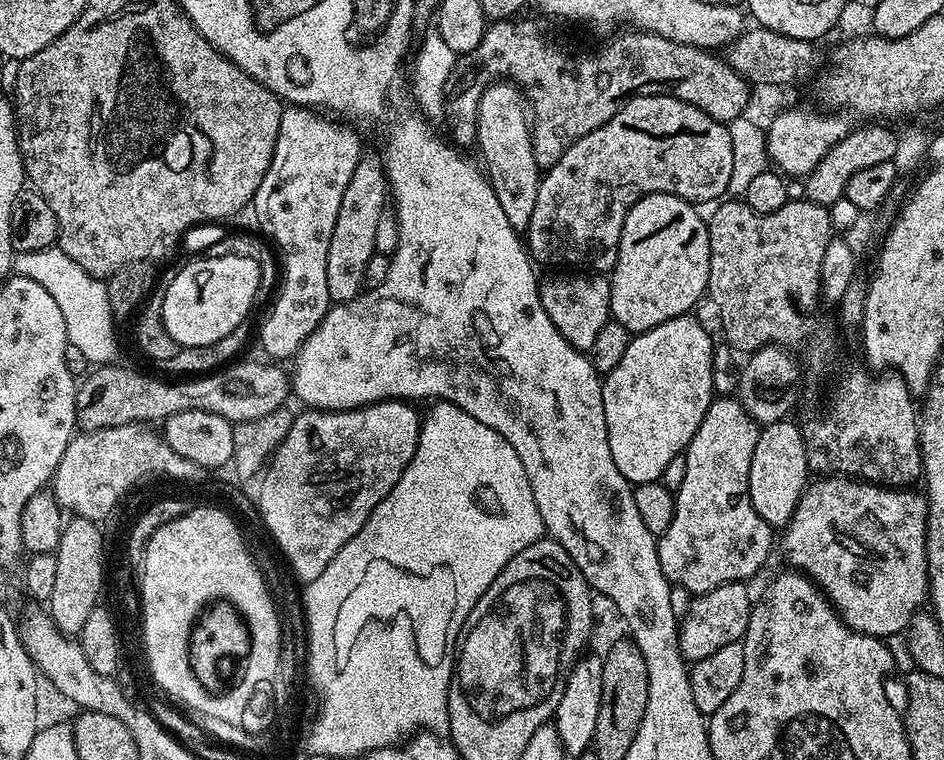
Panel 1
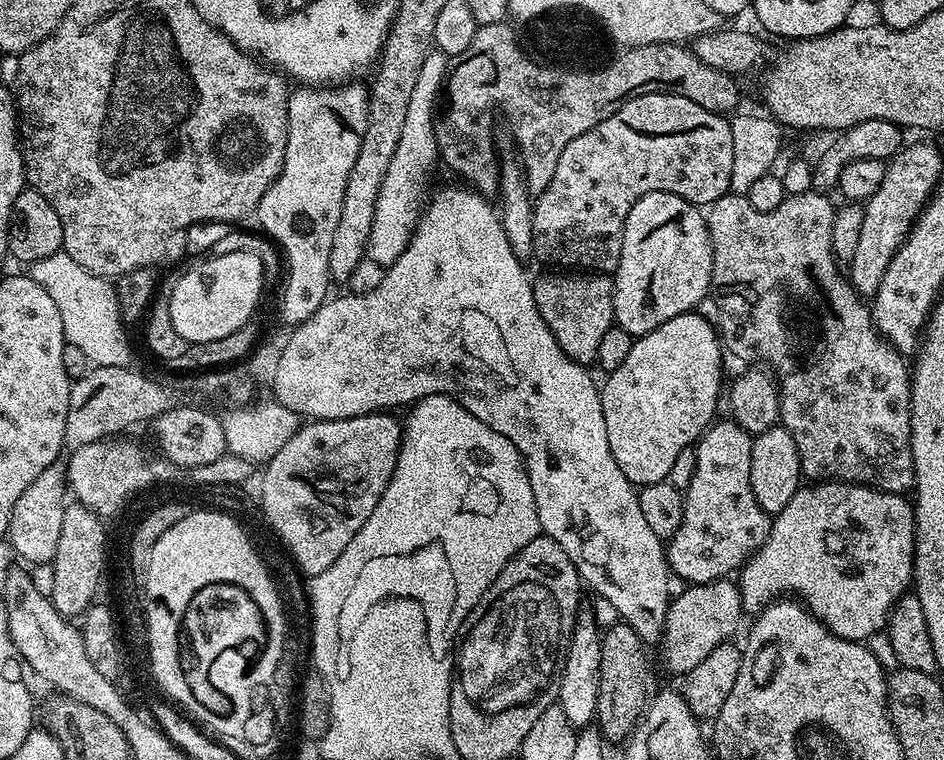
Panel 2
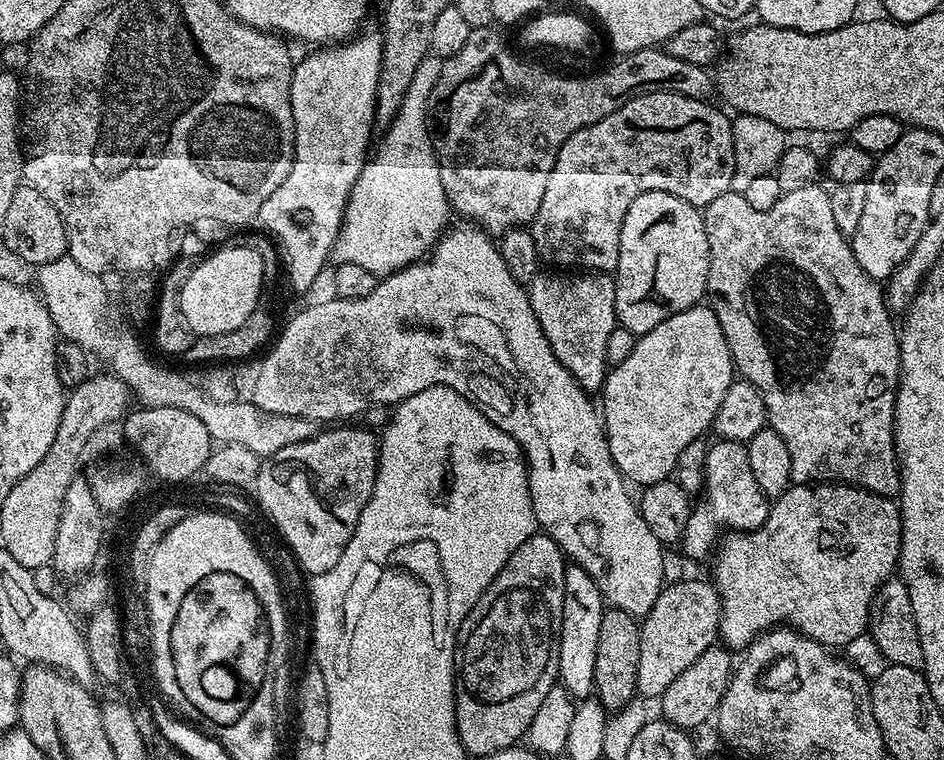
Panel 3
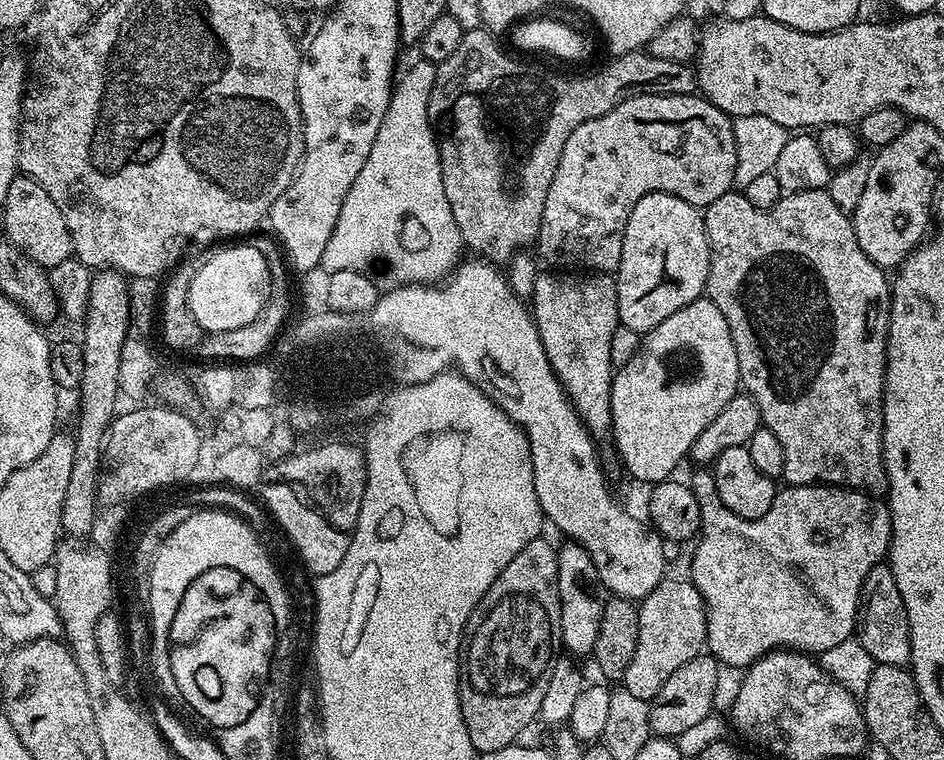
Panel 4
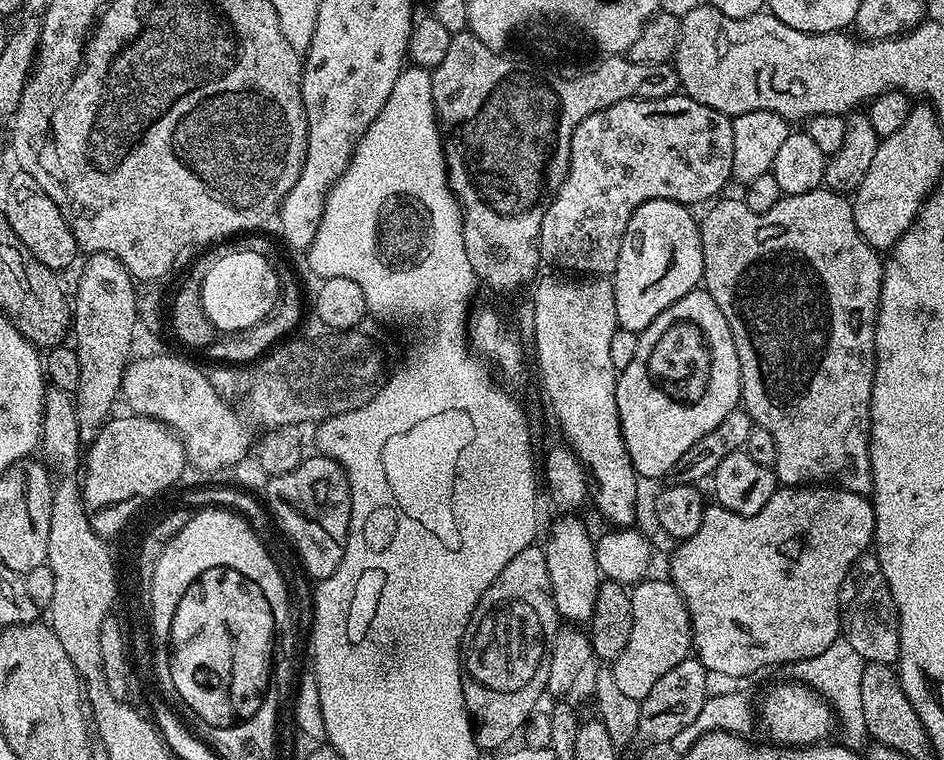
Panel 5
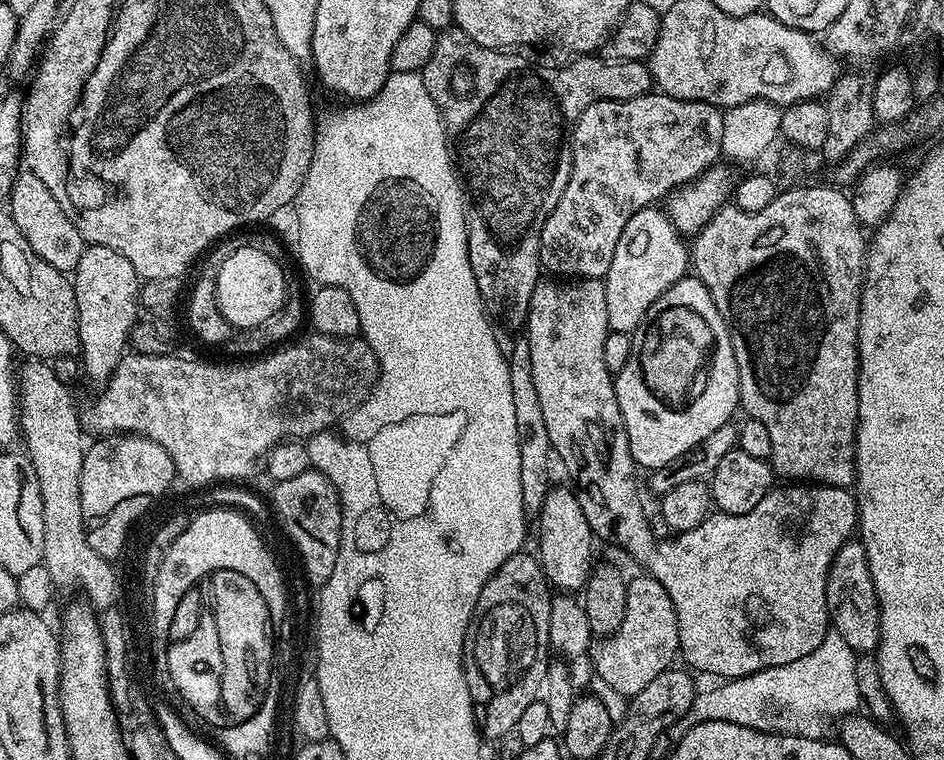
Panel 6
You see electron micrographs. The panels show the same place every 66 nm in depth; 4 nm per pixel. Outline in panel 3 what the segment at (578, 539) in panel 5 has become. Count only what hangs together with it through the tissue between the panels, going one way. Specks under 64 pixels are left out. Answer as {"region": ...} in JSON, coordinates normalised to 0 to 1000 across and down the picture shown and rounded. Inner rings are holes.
{"region":[[[603,741],[597,749],[597,796],[595,797],[595,834],[591,850],[591,895],[608,918],[623,918],[631,903],[633,871],[633,833],[642,804],[642,791],[629,761],[617,745]]]}

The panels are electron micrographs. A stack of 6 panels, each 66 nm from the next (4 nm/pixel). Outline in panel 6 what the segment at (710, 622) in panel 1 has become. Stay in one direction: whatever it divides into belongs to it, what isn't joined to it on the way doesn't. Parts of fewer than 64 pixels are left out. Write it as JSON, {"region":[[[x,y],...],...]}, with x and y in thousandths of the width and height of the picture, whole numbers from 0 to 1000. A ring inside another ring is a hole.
{"region":[[[685,755],[668,759],[665,763],[665,796],[663,813],[659,824],[648,837],[641,837],[625,853],[625,864],[629,884],[638,889],[639,896],[655,913],[668,918],[676,913],[697,887],[713,878],[717,867],[720,846],[718,845],[718,813],[714,808],[714,795],[701,766]]]}

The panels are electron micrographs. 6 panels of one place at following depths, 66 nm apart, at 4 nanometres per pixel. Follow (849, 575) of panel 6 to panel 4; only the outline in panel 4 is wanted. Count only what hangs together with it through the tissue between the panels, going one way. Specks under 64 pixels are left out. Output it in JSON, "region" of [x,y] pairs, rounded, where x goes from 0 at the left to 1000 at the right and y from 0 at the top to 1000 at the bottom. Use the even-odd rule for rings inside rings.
{"region":[[[929,745],[922,750],[922,755],[917,755],[911,778],[909,841],[928,874],[958,876],[966,867],[960,792],[956,792],[956,782],[951,776],[951,766],[947,766],[944,746]]]}

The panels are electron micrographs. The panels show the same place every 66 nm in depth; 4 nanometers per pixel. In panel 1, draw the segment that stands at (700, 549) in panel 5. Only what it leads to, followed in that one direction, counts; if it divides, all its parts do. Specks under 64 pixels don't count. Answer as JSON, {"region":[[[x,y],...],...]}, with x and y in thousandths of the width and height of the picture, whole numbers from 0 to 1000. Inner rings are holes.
{"region":[[[864,629],[852,643],[850,655],[829,696],[831,732],[836,737],[840,749],[846,750],[854,758],[859,758],[861,766],[876,784],[881,799],[889,805],[894,821],[918,837],[940,839],[943,836],[957,833],[966,812],[980,799],[983,789],[983,736],[981,734],[981,703],[983,701],[983,655],[978,646],[959,645],[957,642],[938,642],[930,637],[921,637],[914,632],[901,629]]]}

